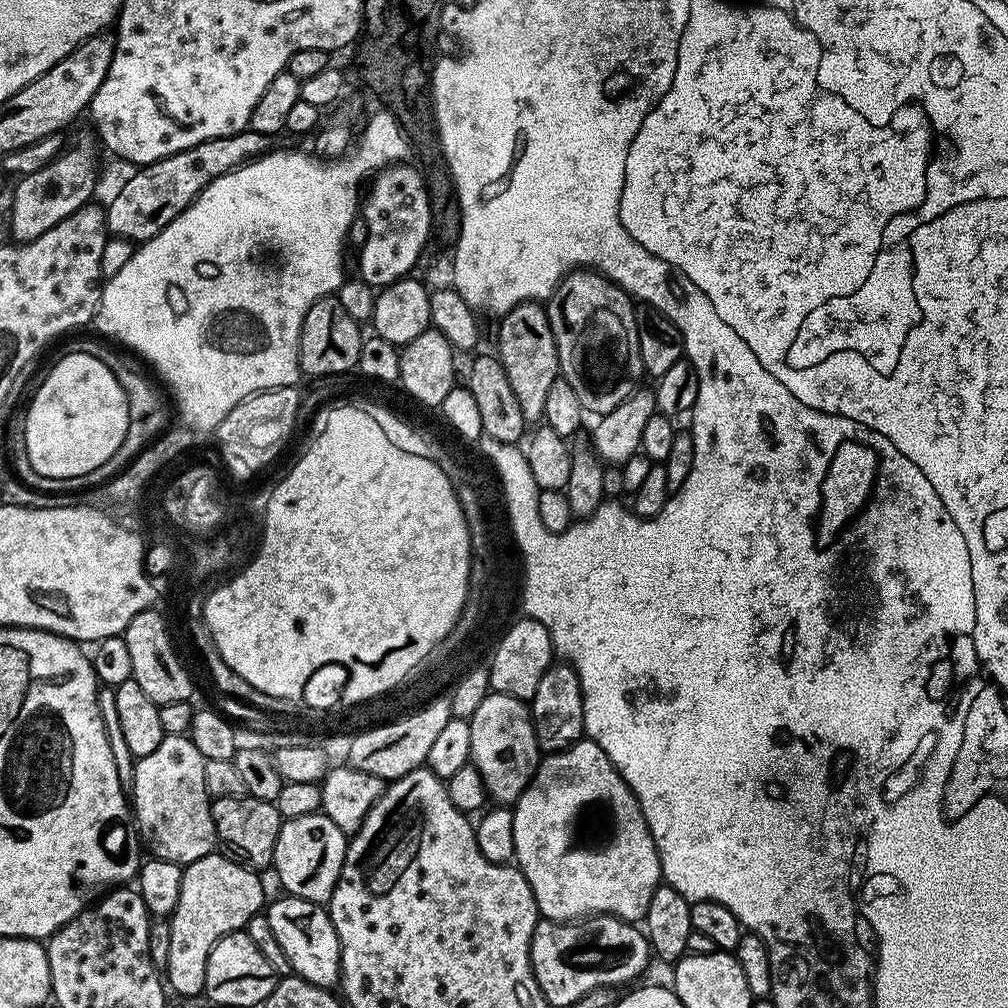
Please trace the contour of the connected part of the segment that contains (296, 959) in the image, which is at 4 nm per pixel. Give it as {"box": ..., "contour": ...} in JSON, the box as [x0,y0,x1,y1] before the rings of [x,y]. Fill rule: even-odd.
{"box":[266,896,340,989],"contour":[[[297,896],[281,897],[267,905],[266,915],[274,938],[278,938],[278,946],[282,946],[282,954],[286,954],[289,969],[306,978],[306,982],[314,982],[314,986],[335,989],[340,983],[340,939],[327,907]]]}

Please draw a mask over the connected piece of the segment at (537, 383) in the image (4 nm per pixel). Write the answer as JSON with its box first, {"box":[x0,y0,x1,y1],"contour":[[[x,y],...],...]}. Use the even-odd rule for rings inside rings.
{"box":[496,301,559,422],"contour":[[[528,301],[512,308],[499,321],[496,356],[528,422],[543,417],[546,391],[559,377],[555,331],[549,319],[547,309],[539,301]]]}

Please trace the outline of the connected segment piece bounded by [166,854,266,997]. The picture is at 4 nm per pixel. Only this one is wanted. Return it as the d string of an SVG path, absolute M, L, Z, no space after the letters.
M223 854L203 856L184 868L178 906L170 917L166 984L171 991L173 988L180 996L199 997L203 993L210 950L214 950L216 943L226 934L241 931L249 918L265 907L264 884L260 876L259 871L242 866Z

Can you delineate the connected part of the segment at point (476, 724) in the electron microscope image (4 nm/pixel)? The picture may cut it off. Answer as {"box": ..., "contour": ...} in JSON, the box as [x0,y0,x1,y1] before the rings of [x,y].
{"box":[468,691,542,806],"contour":[[[489,691],[488,696],[482,698],[482,706],[474,710],[468,725],[470,726],[470,750],[472,751],[470,763],[482,774],[482,782],[486,782],[489,797],[500,806],[515,805],[520,795],[527,790],[528,784],[536,774],[536,765],[542,759],[542,753],[536,746],[536,735],[529,705],[518,698],[510,698],[510,694]]]}

